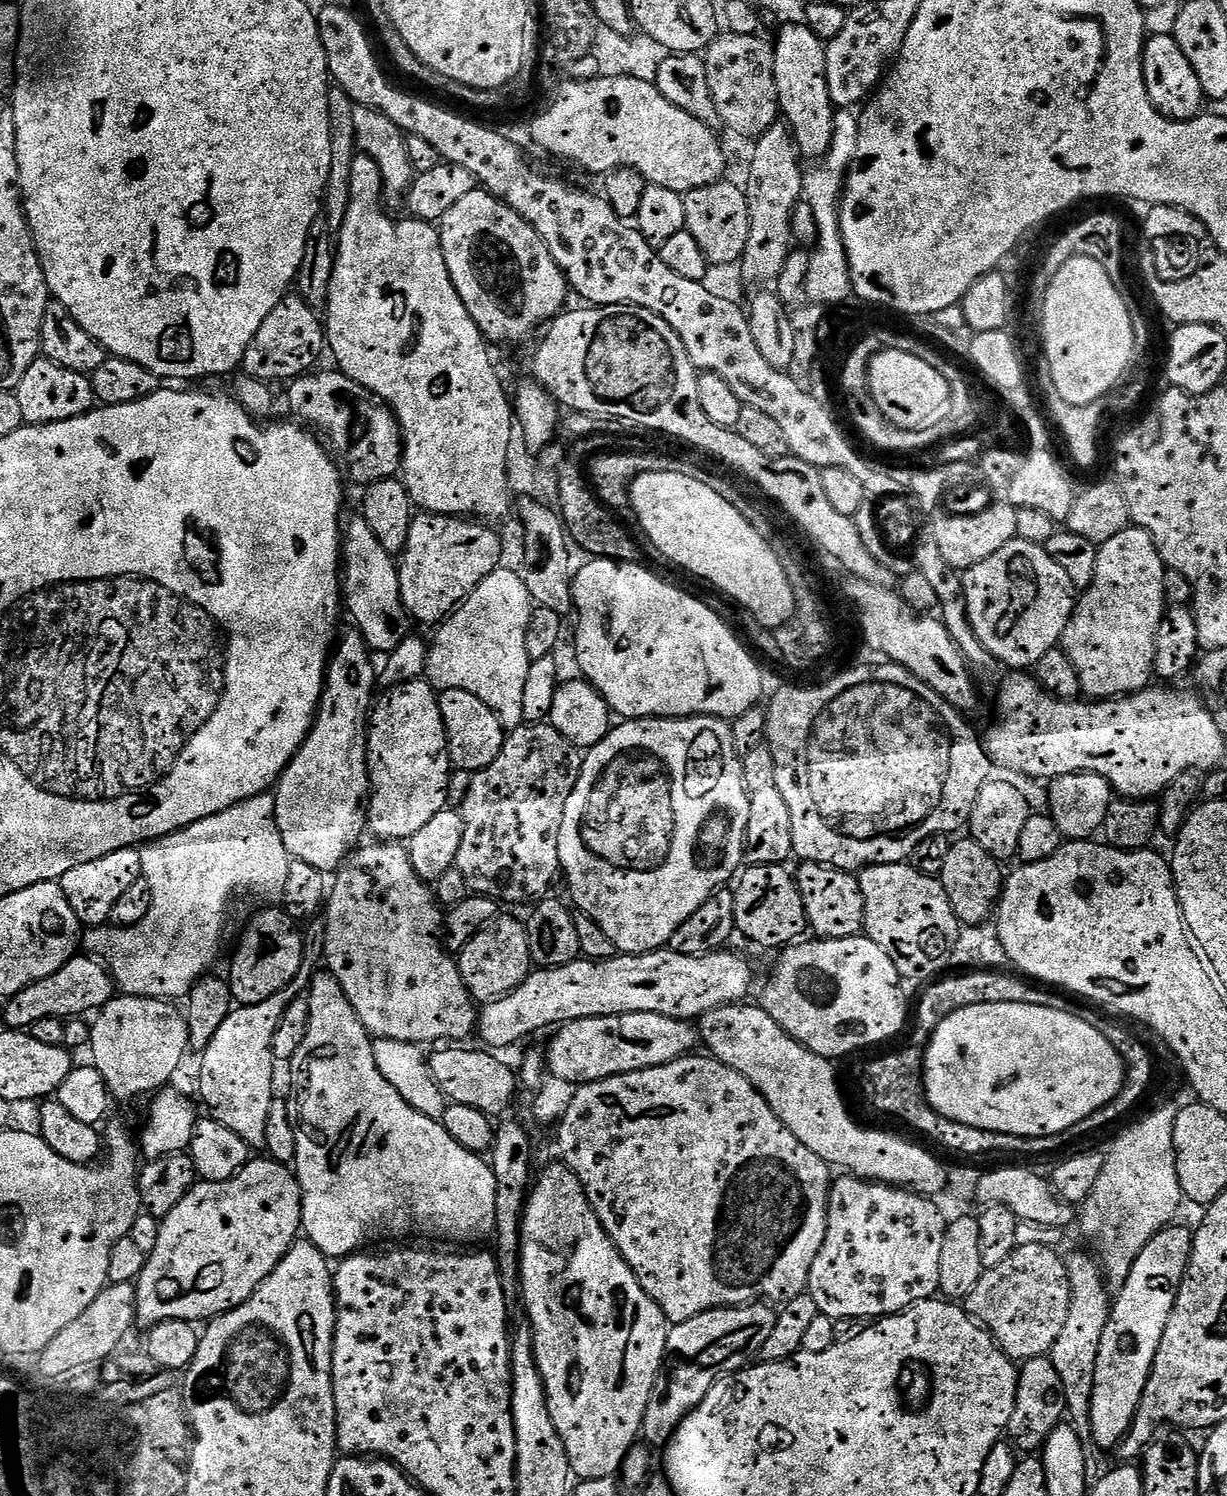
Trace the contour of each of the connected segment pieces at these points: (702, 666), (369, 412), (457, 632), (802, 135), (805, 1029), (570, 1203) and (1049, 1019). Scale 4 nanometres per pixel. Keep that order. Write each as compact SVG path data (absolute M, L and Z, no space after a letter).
M593 559L592 564L588 564L584 569L577 571L575 573L573 582L572 582L572 592L573 592L573 602L575 604L575 611L580 614L580 621L576 624L576 636L574 636L574 643L577 648L577 656L578 662L580 663L580 668L583 672L583 679L587 680L588 683L594 685L601 694L604 695L604 701L608 703L609 709L617 717L620 718L679 718L682 716L719 716L721 720L733 721L737 716L741 716L742 714L746 714L746 710L750 710L751 708L757 707L761 703L760 695L764 692L764 676L760 673L760 668L756 665L756 660L751 656L750 653L747 652L746 649L740 645L740 640L735 636L734 633L731 632L730 629L724 625L724 620L719 616L718 613L715 612L712 608L707 608L706 605L703 604L702 601L699 600L696 596L691 596L688 592L683 592L680 588L675 588L672 584L667 584L664 580L659 580L658 577L655 576L652 572L647 572L646 569L640 568L641 565L639 563L634 564L617 564L615 560L598 560Z
M320 371L298 376L287 385L288 404L297 416L293 417L326 441L331 455L351 483L369 486L393 479L403 467L403 436L391 408L343 372Z
M501 566L491 572L470 594L468 599L439 625L440 633L436 641L431 641L428 650L426 679L437 693L450 690L466 690L466 694L474 694L498 718L505 733L512 732L524 723L522 718L522 694L526 687L526 674L530 663L526 654L526 626L530 626L530 614L534 607L530 590L526 590L526 582L522 582L519 571L511 572L507 566Z
M788 22L774 39L774 78L780 99L780 110L783 119L792 130L796 145L800 147L801 157L816 162L830 150L830 142L834 138L834 105L830 98L830 90L826 82L825 41L816 37L803 22Z
M863 934L858 936L847 936L841 940L826 940L823 938L812 938L809 944L805 942L797 942L789 944L787 948L779 949L776 965L772 968L772 973L768 976L768 981L764 984L764 989L760 992L759 1007L766 1010L766 1014L770 1014L770 1018L774 1018L774 1022L778 1022L778 1026L782 1026L782 1030L786 1034L793 1036L802 1046L806 1046L815 1056L823 1056L825 1058L837 1058L836 1056L848 1056L851 1052L856 1052L859 1048L872 1048L875 1044L884 1044L887 1040L892 1040L904 1028L904 1023L908 1020L908 996L904 993L906 987L905 981L900 975L898 966L894 966L894 962L890 958L890 954L886 954L886 950L882 950L882 946L878 946L878 942L874 942L868 936Z
M566 1166L559 1167L546 1169L540 1177L537 1175L527 1195L527 1203L524 1205L524 1213L520 1221L519 1295L522 1297L522 1304L524 1300L525 1310L528 1311L526 1319L532 1325L534 1354L538 1362L538 1370L544 1379L544 1390L550 1406L550 1418L554 1418L554 1426L566 1446L572 1476L580 1480L612 1478L619 1473L625 1456L641 1435L640 1427L642 1418L646 1414L646 1402L650 1402L650 1394L660 1378L660 1369L664 1367L666 1338L670 1325L662 1309L648 1297L646 1290L642 1290L634 1270L630 1270L630 1266L622 1259L614 1242L605 1234L603 1226L600 1225L600 1219L594 1214L584 1188L578 1182L576 1175Z
M979 1004L978 1006L966 1006L954 1014L945 1016L935 1025L932 1032L932 1041L928 1049L923 1049L924 1071L924 1096L930 1102L930 1106L938 1114L950 1118L954 1122L962 1122L966 1126L974 1126L978 1130L990 1130L1001 1132L1011 1136L1064 1136L1078 1122L1090 1118L1096 1112L1101 1112L1107 1104L1112 1103L1126 1083L1126 1065L1118 1050L1097 1030L1095 1023L1090 1019L1083 1020L1076 1016L1075 1011L1063 1012L1046 1006L1034 1006L1033 1004Z

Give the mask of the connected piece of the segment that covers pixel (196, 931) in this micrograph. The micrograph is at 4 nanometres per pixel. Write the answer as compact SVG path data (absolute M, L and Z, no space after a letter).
M271 791L238 802L210 818L202 818L182 830L145 843L140 848L140 857L144 867L142 879L150 882L150 894L154 894L150 914L146 914L146 918L142 918L142 922L133 928L89 928L83 933L82 944L93 957L103 961L115 987L123 995L169 1002L183 1001L197 980L219 958L224 919L228 916L232 899L247 892L253 892L256 896L279 897L286 886L286 874L290 874L292 861L286 850L286 842L282 842L282 834L278 834L276 797Z

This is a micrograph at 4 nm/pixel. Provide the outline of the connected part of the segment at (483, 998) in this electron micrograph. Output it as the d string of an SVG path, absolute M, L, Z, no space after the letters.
M507 914L493 920L491 924L478 930L478 934L470 938L470 942L466 942L466 946L458 954L458 963L462 982L471 992L473 1001L485 1005L509 996L515 988L522 986L524 979L534 970L525 921L515 920Z

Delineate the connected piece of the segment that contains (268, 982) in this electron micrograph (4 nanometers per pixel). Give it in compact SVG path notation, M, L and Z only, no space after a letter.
M280 906L258 913L249 922L232 956L232 969L226 973L233 1001L240 1006L266 1002L266 998L281 992L296 977L303 961L304 937L297 921Z

